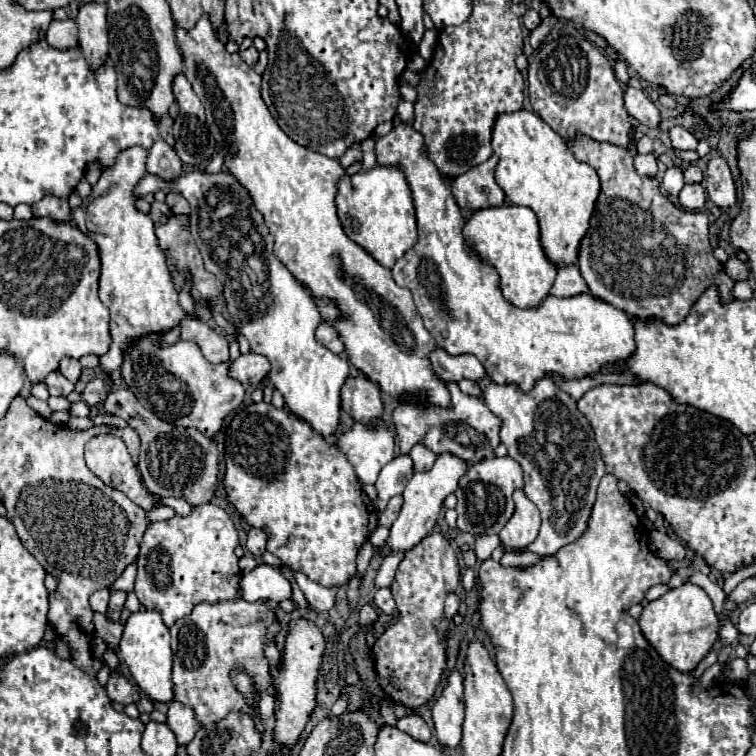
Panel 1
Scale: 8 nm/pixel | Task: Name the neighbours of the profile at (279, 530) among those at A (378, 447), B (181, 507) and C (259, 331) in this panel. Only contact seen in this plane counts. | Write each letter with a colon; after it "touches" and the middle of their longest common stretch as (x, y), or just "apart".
A: touches (350, 463)
B: apart
C: touches (306, 422)

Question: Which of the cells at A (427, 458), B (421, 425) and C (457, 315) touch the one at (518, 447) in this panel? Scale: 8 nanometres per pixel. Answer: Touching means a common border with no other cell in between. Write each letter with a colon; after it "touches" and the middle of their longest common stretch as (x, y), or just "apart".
A: apart
B: touches (494, 415)
C: touches (517, 383)

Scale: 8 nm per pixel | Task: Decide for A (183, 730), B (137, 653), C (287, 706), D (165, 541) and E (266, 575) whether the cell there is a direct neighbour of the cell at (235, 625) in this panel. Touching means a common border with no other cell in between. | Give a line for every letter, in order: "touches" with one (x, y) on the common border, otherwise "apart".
A: touches (191, 710)
B: touches (172, 664)
C: touches (271, 677)
D: touches (199, 603)
E: touches (253, 601)

